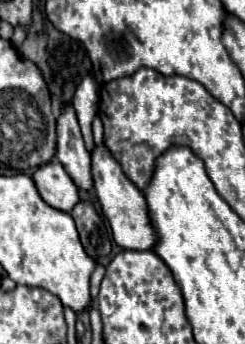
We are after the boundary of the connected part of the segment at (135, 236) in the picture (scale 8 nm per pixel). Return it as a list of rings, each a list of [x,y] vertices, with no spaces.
[[[95,146],[91,154],[91,174],[97,200],[111,224],[115,244],[125,250],[151,250],[151,246],[155,246],[155,230],[147,226],[147,202],[137,186],[123,174],[121,166],[105,146]]]

